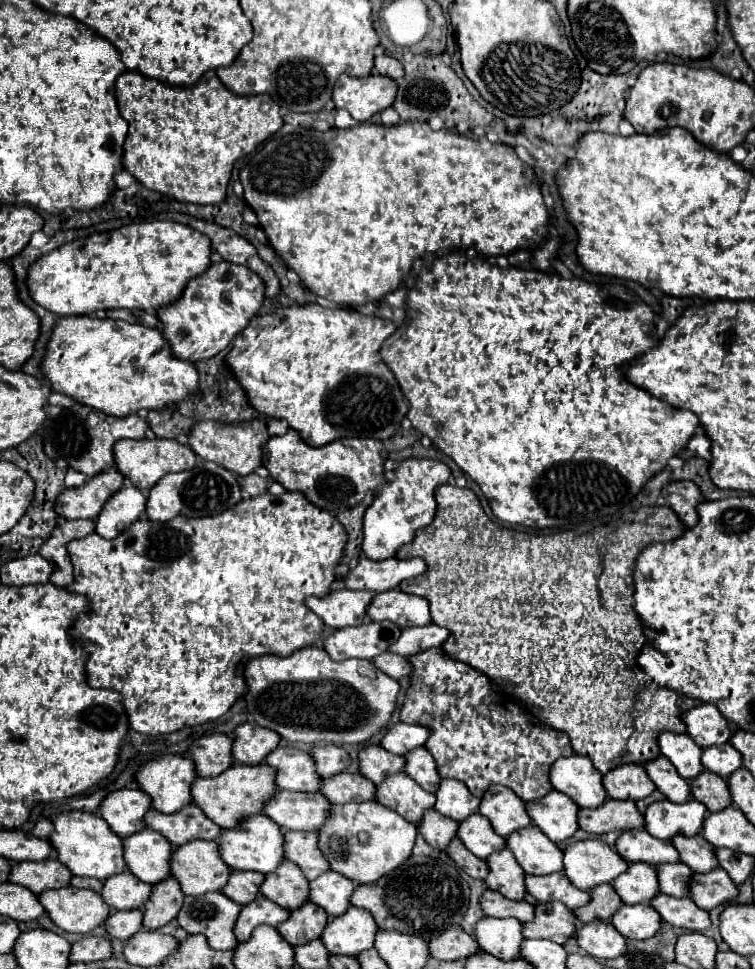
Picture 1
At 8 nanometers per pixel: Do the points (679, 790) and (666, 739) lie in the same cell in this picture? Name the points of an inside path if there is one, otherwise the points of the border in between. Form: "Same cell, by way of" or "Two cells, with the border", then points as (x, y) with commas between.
Two cells, with the border (660, 755), (669, 758), (671, 764), (673, 764), (673, 766), (676, 768), (677, 774), (679, 774), (681, 778), (684, 778), (685, 780), (689, 781)

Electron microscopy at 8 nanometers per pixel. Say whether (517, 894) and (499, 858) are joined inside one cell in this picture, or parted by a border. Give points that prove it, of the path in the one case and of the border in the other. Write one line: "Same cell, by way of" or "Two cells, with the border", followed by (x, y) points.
Same cell, by way of (518, 885)

